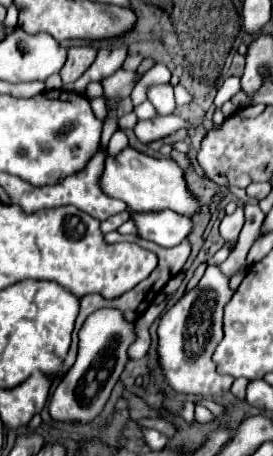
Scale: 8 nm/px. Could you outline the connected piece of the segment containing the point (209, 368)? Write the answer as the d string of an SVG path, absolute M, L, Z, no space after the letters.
M207 266L203 278L193 290L187 290L179 302L167 310L159 322L159 360L163 374L167 376L171 388L177 392L187 392L195 396L221 396L233 384L231 376L219 376L211 356L221 342L221 320L227 300L233 296L229 288L229 278L219 270L219 266Z

